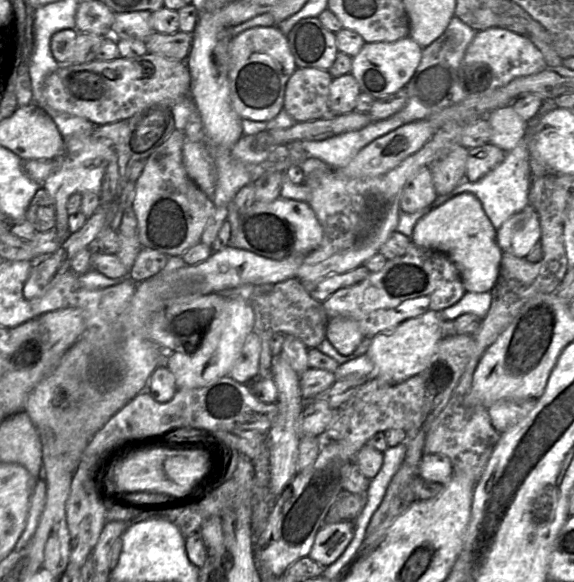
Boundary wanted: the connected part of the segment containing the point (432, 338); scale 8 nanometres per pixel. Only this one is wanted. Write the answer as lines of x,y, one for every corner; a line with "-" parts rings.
428,311
400,323
396,328
370,339
366,353
374,365
374,377
388,384
403,382
419,374
431,362
439,341
446,335
447,321
439,311

